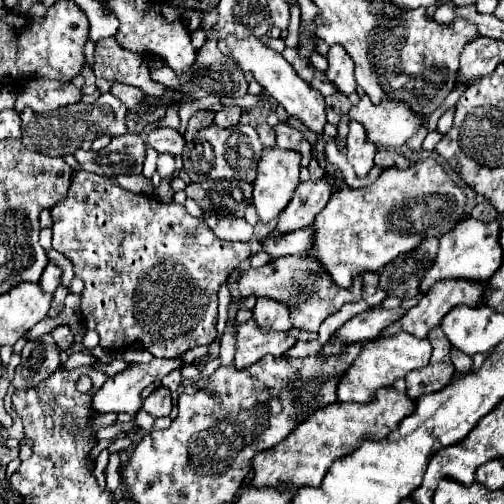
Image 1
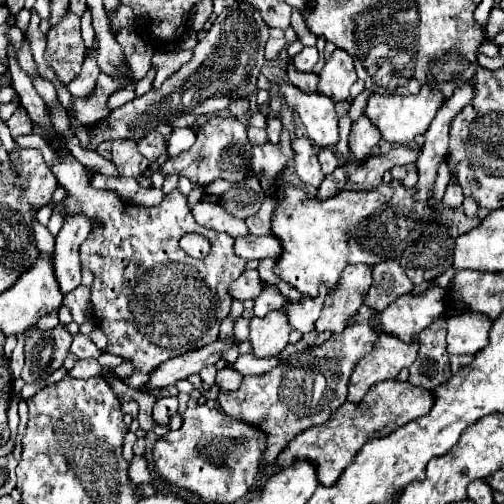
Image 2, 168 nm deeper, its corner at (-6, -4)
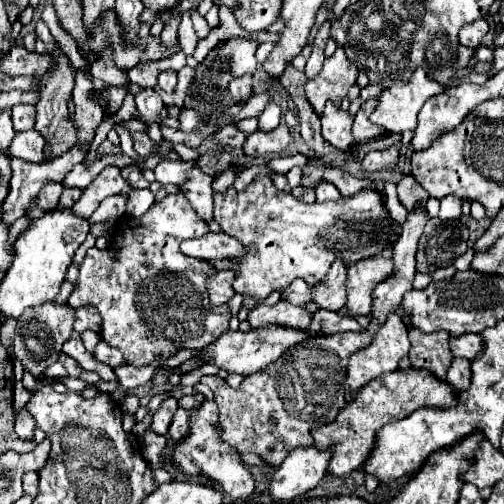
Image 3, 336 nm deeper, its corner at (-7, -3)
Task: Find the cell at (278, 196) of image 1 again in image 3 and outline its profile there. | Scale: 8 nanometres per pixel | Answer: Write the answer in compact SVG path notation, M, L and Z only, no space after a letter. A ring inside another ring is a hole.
M280 123L276 129L264 133L250 133L242 145L244 153L248 157L256 157L256 155L282 155L286 145L290 143L290 131L286 127L286 123Z

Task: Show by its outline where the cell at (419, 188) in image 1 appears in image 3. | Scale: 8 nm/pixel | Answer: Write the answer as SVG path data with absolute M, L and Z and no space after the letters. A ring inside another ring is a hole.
M256 175L254 181L244 189L236 191L234 187L228 187L224 193L214 193L214 221L220 225L220 231L226 235L236 237L246 253L236 259L234 271L234 291L244 297L256 297L266 299L276 289L286 289L296 277L306 279L308 283L318 283L326 277L330 265L336 259L344 259L348 263L356 263L366 257L382 255L390 251L390 243L398 239L394 233L394 227L400 229L390 217L382 203L382 197L372 191L360 191L352 197L342 197L338 201L324 201L324 203L304 203L298 201L294 195L286 195L278 191L268 175Z

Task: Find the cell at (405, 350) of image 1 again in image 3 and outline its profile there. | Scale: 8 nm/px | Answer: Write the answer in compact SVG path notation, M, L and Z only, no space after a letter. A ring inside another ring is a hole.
M390 313L386 323L380 325L380 329L374 333L370 345L356 351L348 359L346 385L350 391L358 391L378 375L396 371L398 361L408 355L408 351L408 327L396 313Z

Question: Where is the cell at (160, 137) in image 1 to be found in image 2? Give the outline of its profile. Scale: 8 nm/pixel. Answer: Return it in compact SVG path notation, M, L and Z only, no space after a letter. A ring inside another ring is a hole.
M149 132L137 144L139 144L139 152L143 152L143 156L147 156L151 162L155 162L161 154L165 154L167 146L169 146L165 142L165 136L159 134L159 132Z

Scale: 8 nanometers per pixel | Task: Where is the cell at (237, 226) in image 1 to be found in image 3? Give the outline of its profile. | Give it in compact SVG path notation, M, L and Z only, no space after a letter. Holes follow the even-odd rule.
M194 167L188 173L186 183L180 187L192 209L204 219L212 219L212 177L206 175L202 169Z

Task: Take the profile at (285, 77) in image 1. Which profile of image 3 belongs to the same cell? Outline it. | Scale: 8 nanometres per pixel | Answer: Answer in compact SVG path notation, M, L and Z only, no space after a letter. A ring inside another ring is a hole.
M328 103L322 115L322 137L336 149L348 149L354 143L352 137L352 115Z

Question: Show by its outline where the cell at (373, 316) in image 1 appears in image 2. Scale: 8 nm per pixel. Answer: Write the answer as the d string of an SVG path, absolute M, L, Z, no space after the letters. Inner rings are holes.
M433 288L419 296L405 294L395 300L389 308L371 318L371 328L375 332L385 332L399 336L401 340L413 340L427 324L435 318L443 316L443 300L447 298L447 290Z

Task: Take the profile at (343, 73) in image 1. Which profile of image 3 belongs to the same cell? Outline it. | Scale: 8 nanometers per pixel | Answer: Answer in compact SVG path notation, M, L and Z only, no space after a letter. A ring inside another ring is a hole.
M338 47L332 57L324 61L324 67L318 77L306 83L306 99L312 105L314 113L320 117L326 101L330 99L336 107L340 107L342 97L348 95L350 87L356 83L358 67L350 63L346 53Z

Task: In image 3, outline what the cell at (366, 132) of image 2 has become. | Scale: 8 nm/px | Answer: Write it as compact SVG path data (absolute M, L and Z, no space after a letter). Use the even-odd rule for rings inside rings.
M368 99L368 101L362 103L360 111L356 113L354 127L352 127L352 135L354 135L356 141L360 141L360 139L374 139L374 137L380 137L384 133L382 127L378 127L378 125L374 125L370 121L370 113L376 109L376 105L378 105L378 99Z

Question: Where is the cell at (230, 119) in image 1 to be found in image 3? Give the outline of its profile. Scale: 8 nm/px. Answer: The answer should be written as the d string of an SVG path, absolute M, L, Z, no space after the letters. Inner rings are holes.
M250 75L232 77L232 81L228 83L228 91L232 93L234 101L248 101L252 93L252 77Z

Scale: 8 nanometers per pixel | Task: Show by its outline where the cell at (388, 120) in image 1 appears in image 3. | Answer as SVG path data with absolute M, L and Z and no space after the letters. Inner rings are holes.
M418 67L410 81L404 83L404 85L394 85L390 89L386 89L382 95L380 95L380 103L376 107L376 111L370 115L370 121L384 127L386 131L390 133L404 133L404 131L414 131L416 125L418 125L418 111L422 109L422 105L434 97L434 95L440 95L446 87L434 79L430 79L426 75L426 71L422 67Z

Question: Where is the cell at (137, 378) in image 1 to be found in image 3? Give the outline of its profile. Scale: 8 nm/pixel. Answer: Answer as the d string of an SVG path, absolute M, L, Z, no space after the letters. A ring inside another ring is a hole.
M266 325L258 329L250 329L248 333L242 331L228 331L224 333L212 347L206 347L206 351L212 357L212 365L226 369L228 373L240 373L240 375L252 375L258 371L264 371L270 363L274 363L288 347L304 341L310 337L308 329L292 329L292 327L282 327L282 325Z

